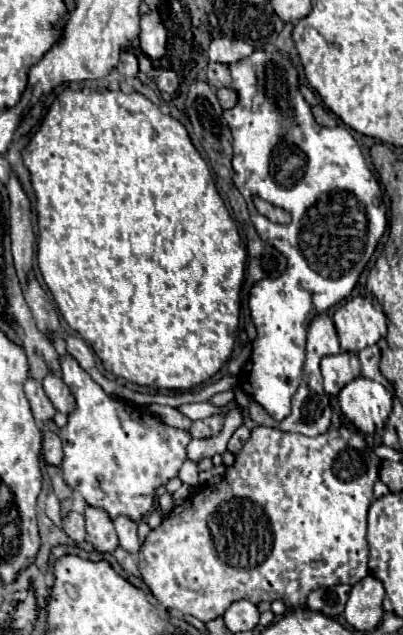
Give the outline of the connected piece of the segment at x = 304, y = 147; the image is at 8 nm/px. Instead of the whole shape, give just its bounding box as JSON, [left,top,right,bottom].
[224,50,386,420]

